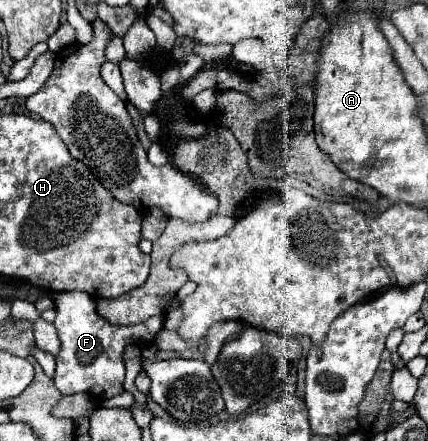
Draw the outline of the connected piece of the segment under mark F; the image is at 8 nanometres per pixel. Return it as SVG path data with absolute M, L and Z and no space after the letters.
M61 292L55 296L55 312L57 318L53 326L57 328L57 336L61 340L61 350L57 352L57 368L53 382L61 394L87 392L97 400L107 400L123 392L125 380L125 364L123 350L127 344L145 346L155 340L157 332L163 326L163 318L155 316L147 320L147 324L137 326L115 326L101 318L95 310L95 300L87 292Z

